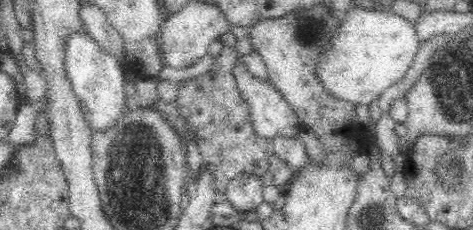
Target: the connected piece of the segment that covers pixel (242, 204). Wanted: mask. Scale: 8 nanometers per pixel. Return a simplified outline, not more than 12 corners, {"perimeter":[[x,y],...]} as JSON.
{"perimeter":[[254,175],[226,185],[226,202],[248,212],[263,201],[264,186]]}

